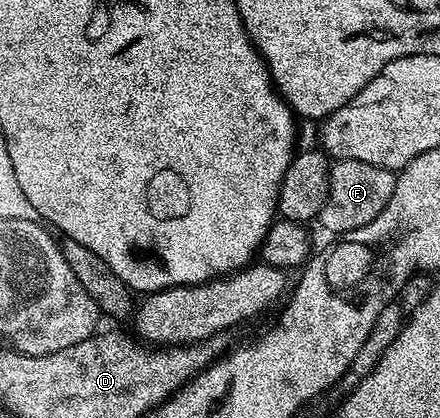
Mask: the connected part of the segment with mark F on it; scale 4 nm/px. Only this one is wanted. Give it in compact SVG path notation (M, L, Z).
M340 158L331 162L329 192L325 204L319 210L317 219L331 236L342 236L357 228L365 228L369 220L377 220L389 204L395 187L396 171L377 168L377 164L365 164L365 160L345 160Z

